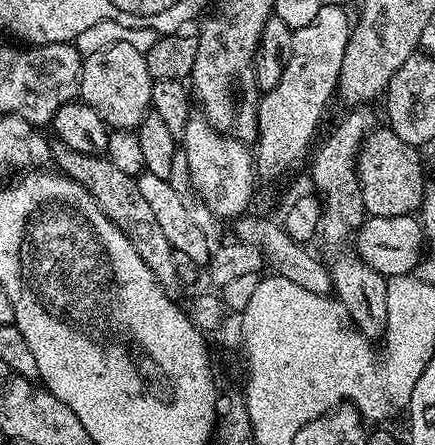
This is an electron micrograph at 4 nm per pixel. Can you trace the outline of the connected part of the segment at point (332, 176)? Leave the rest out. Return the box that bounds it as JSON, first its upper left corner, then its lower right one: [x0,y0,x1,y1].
[310,107,376,243]

